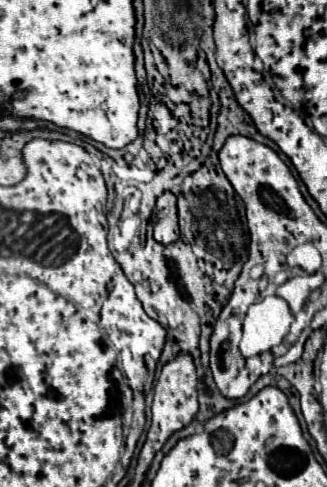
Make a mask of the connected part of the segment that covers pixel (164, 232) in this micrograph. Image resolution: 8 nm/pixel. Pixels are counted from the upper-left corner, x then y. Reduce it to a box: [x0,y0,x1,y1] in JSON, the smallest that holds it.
[151,191,179,245]

